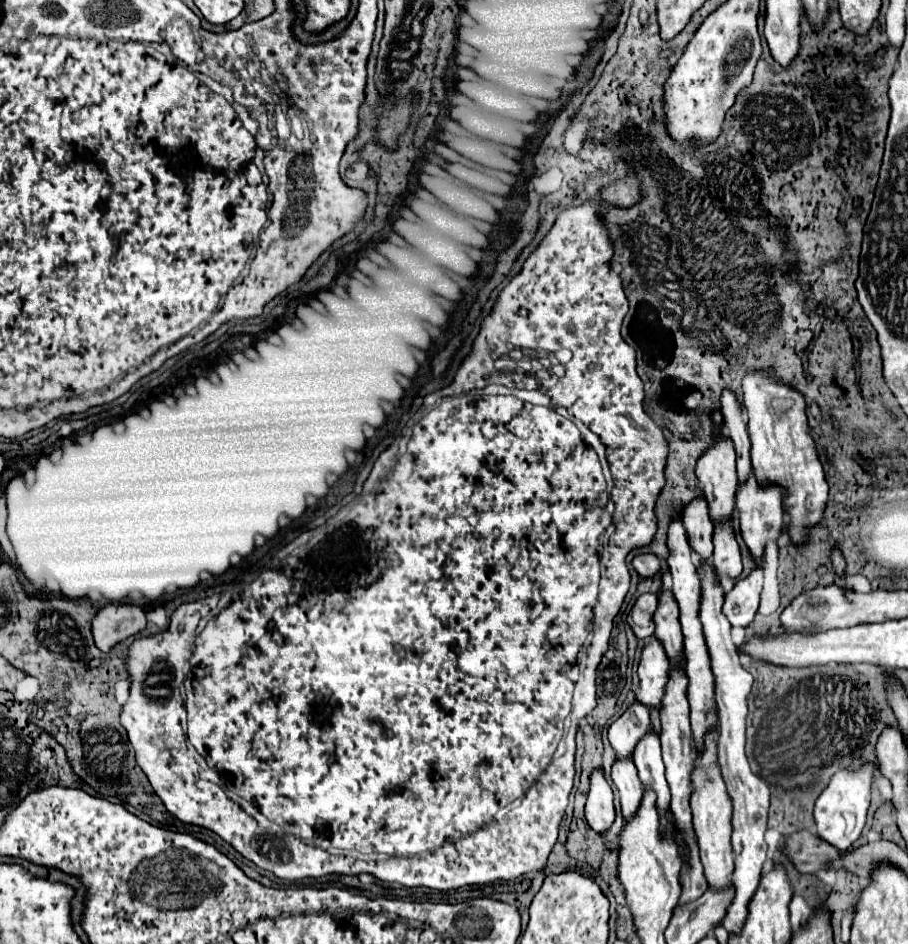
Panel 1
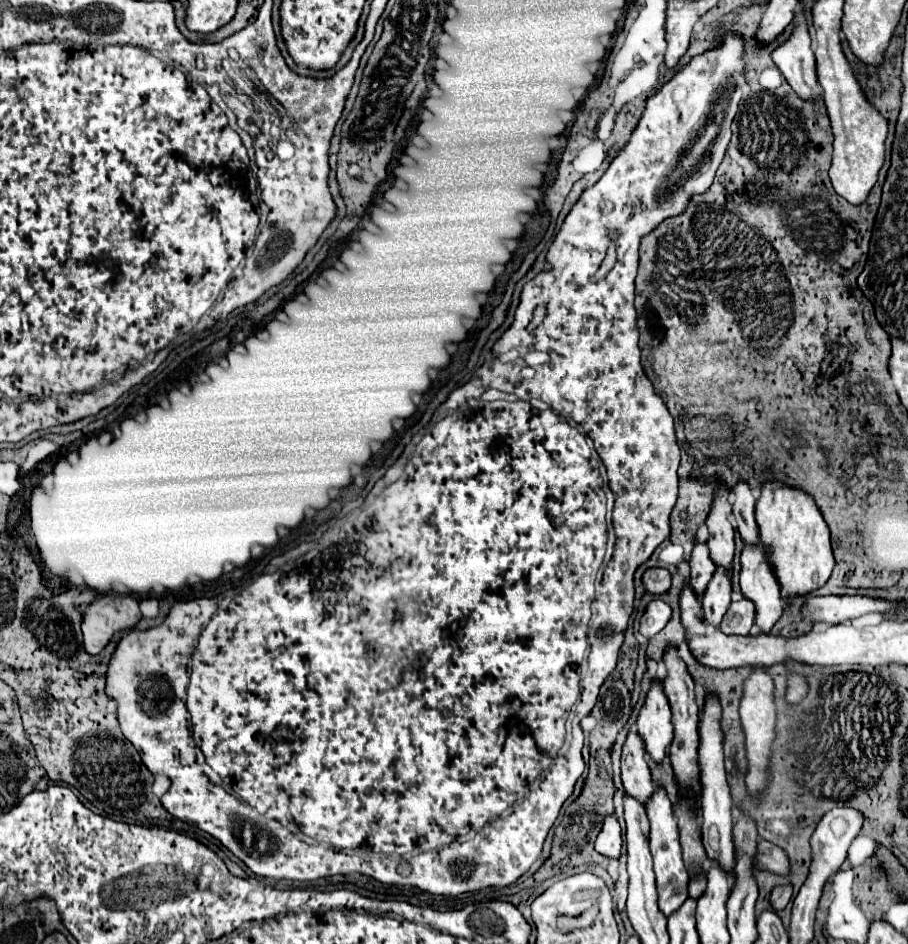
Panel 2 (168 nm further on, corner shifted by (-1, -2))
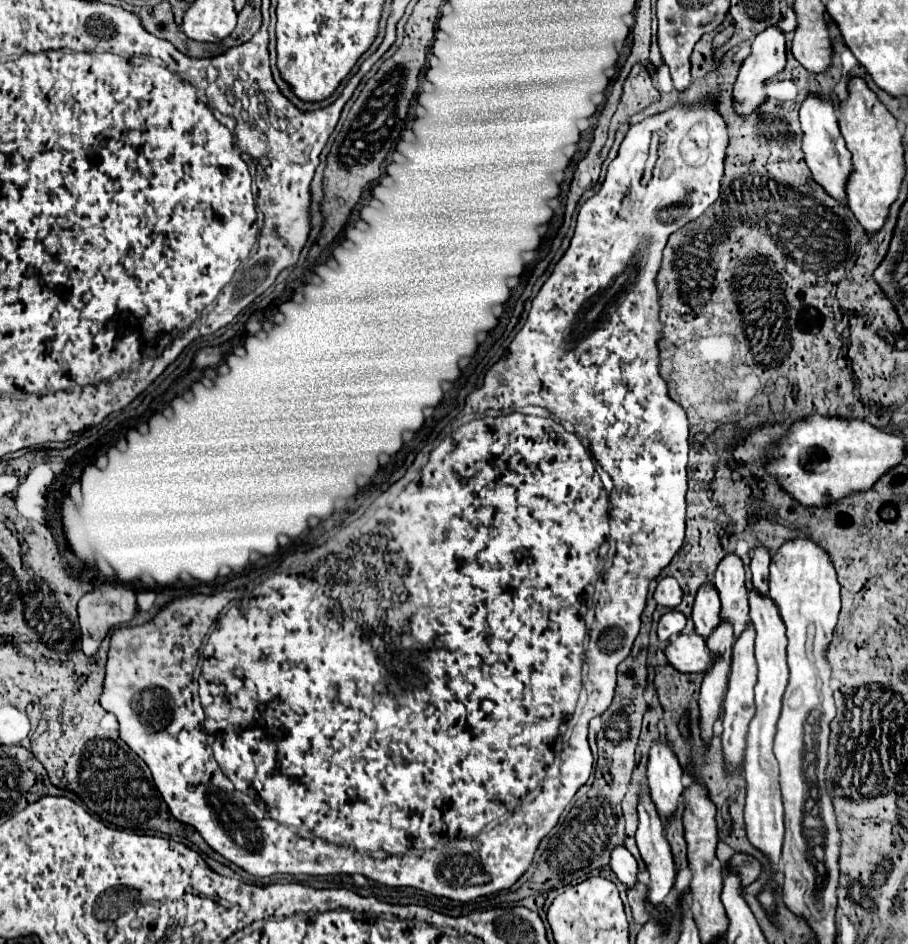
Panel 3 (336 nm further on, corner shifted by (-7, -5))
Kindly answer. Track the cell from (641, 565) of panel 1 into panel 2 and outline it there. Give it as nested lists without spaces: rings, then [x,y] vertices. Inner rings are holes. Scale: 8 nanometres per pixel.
[[[650,567],[642,575],[642,583],[644,583],[646,591],[650,591],[654,595],[666,593],[670,589],[670,573],[668,573],[668,569],[662,569],[662,567]]]

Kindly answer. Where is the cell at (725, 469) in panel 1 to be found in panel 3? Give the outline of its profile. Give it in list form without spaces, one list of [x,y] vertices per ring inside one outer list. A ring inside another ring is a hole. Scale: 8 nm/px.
[[[728,554],[720,562],[714,574],[714,584],[722,604],[720,618],[732,624],[734,638],[738,640],[738,634],[750,624],[750,616],[748,616],[748,590],[744,566],[736,554]]]

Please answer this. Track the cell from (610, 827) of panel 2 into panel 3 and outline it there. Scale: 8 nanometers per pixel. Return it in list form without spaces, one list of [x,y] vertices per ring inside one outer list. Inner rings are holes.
[[[624,846],[614,848],[612,860],[610,860],[610,868],[612,868],[612,872],[616,874],[616,878],[618,878],[624,886],[632,888],[632,886],[638,882],[638,878],[636,878],[636,874],[638,874],[638,864],[636,864],[634,856],[632,856]]]

